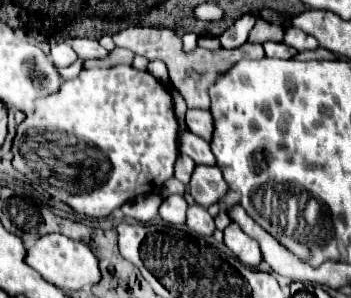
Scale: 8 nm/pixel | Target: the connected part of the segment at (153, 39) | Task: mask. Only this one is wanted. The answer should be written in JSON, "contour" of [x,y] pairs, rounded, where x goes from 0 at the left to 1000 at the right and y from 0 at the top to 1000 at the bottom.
{"contour":[[[365,91],[365,97],[319,117],[319,131],[325,131],[330,158],[370,164],[376,178],[416,191],[422,205],[462,198],[479,218],[484,279],[524,319],[536,366],[593,366],[593,352],[598,352],[593,299],[621,265],[627,238],[650,238],[661,218],[672,218],[689,198],[746,198],[752,191],[746,151],[718,151],[718,144],[695,144],[689,158],[655,164],[655,171],[627,164],[621,178],[598,178],[587,164],[524,171],[513,117],[501,117],[484,97],[444,97],[444,91]]]}

